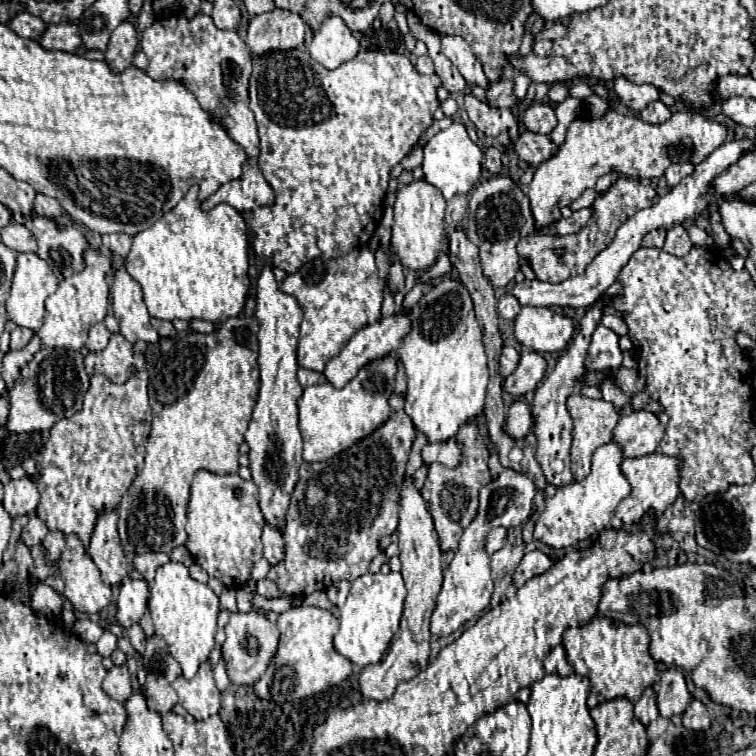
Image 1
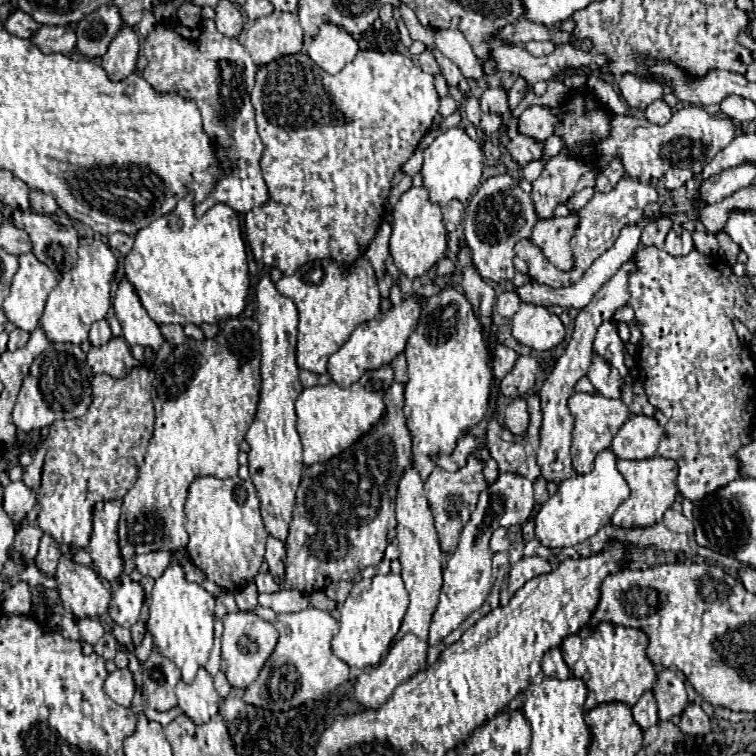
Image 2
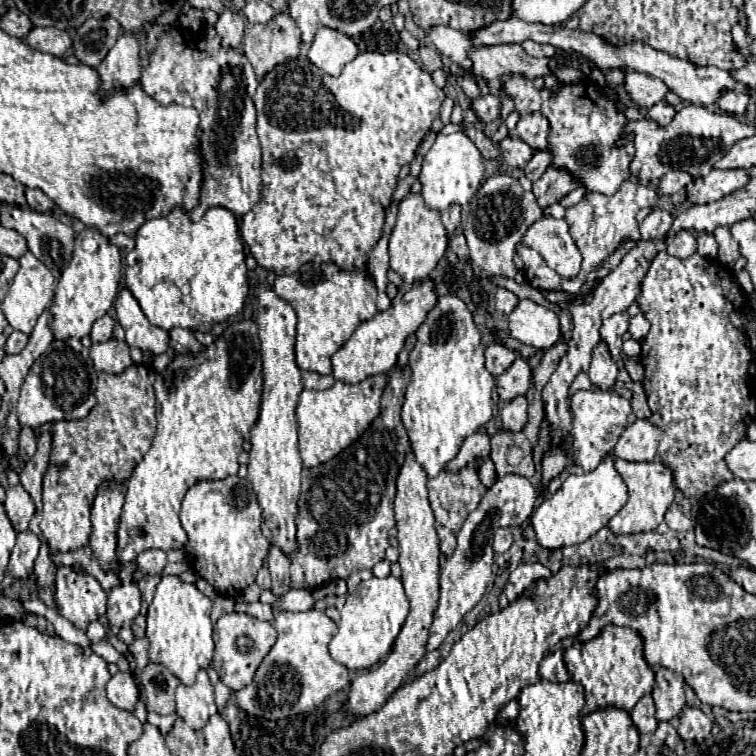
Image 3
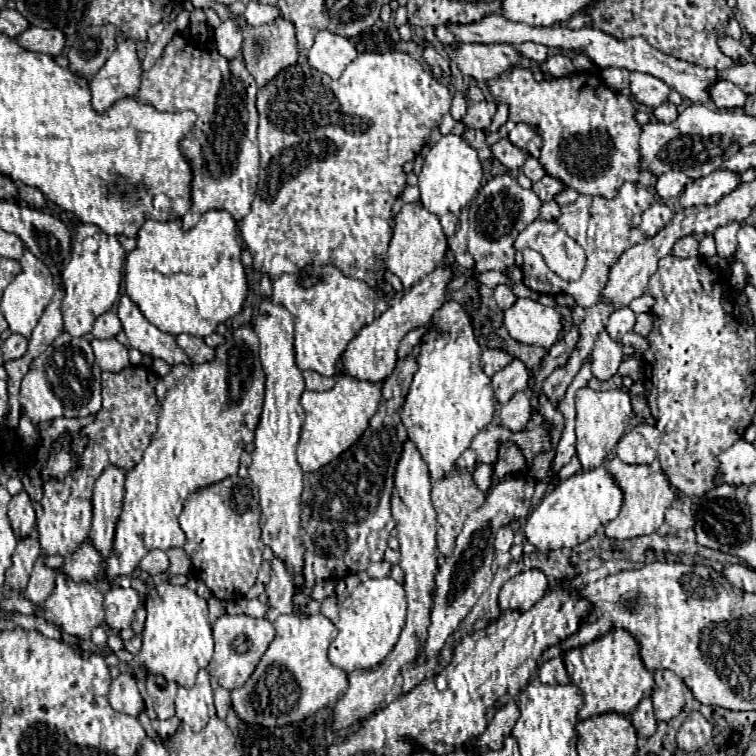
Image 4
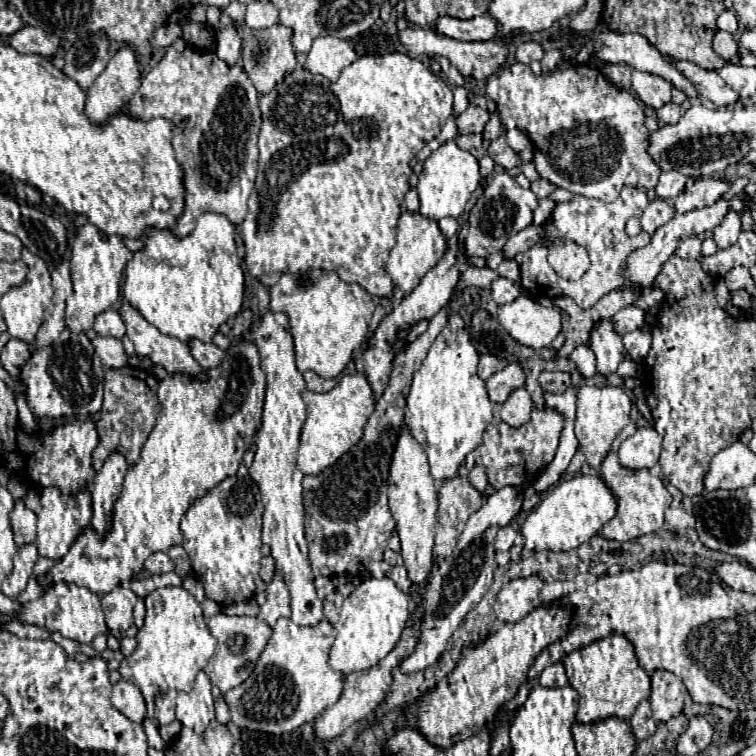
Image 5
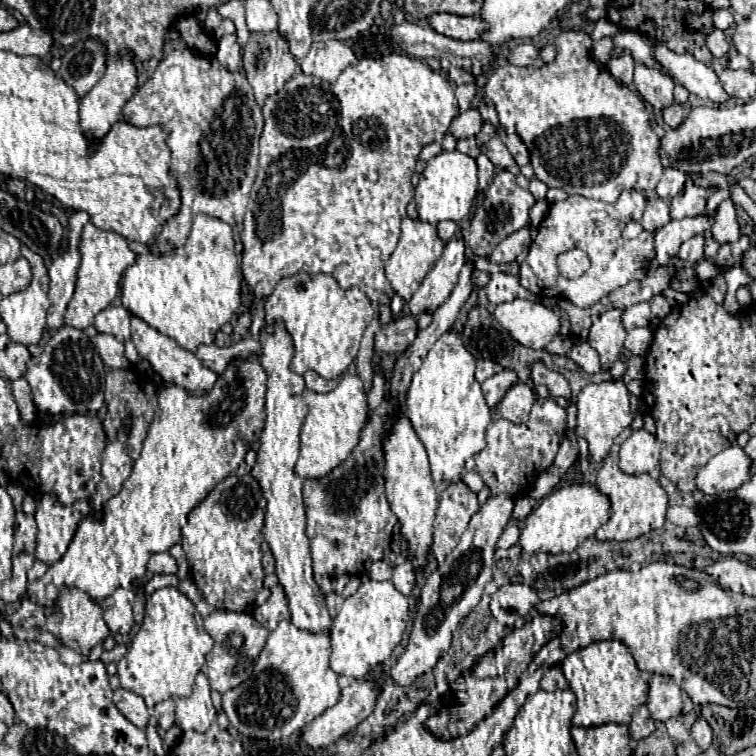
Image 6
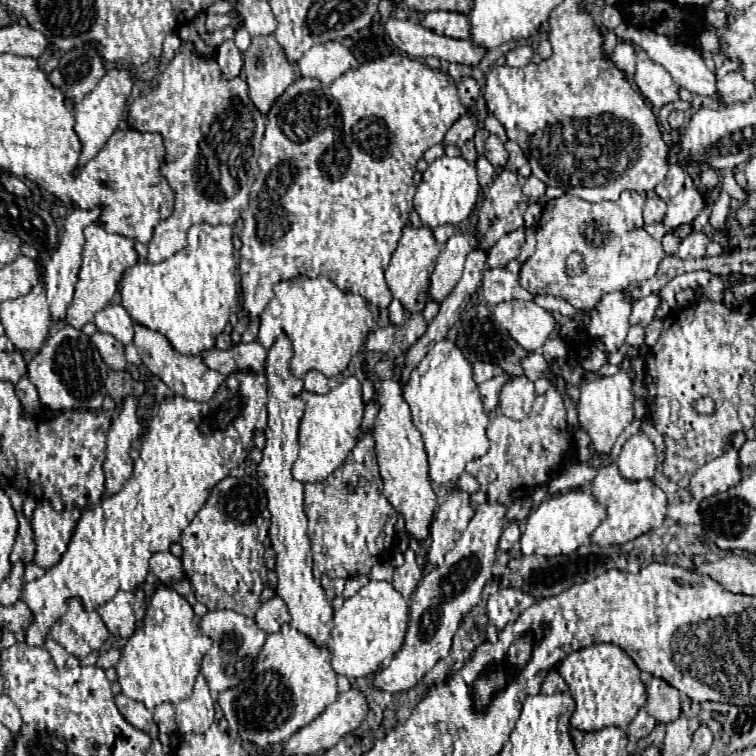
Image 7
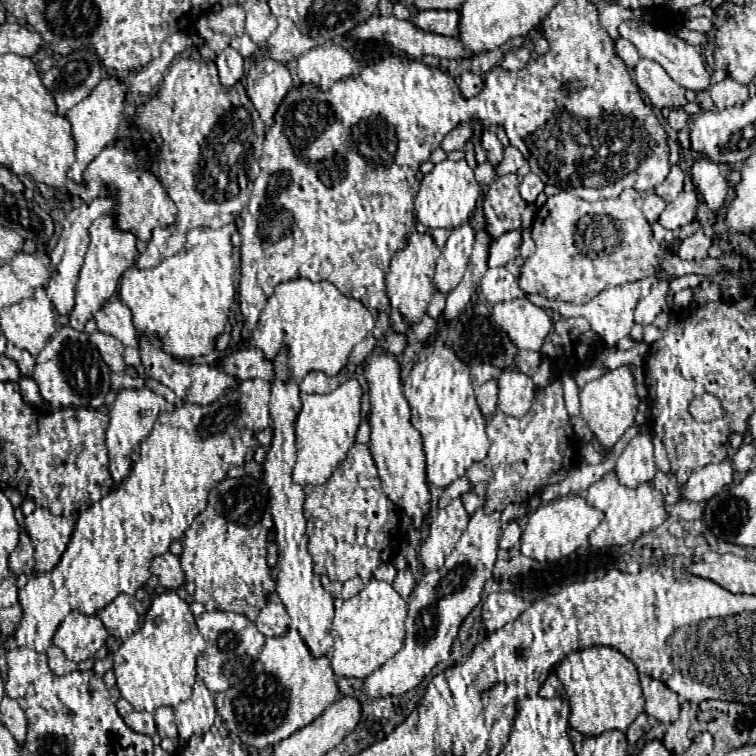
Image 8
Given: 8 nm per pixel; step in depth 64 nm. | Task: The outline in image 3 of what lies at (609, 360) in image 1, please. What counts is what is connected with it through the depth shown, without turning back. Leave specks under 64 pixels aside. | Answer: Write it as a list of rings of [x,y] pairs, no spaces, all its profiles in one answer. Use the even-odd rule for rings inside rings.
[[[620,312],[620,314],[614,314],[608,320],[604,320],[604,324],[600,328],[600,340],[608,344],[610,356],[618,364],[617,379],[622,382],[631,381],[628,372],[626,372],[624,358],[622,358],[622,334],[628,330],[628,324],[630,324],[630,316],[626,312]]]

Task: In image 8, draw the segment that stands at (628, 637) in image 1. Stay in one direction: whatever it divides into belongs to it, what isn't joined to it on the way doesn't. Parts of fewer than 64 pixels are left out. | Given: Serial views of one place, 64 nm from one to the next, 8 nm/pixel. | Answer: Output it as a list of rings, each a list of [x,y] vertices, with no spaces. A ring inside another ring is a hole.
[[[592,646],[568,654],[558,666],[556,674],[566,688],[570,700],[570,726],[584,736],[598,736],[606,730],[622,730],[644,712],[644,696],[636,666],[616,648]]]

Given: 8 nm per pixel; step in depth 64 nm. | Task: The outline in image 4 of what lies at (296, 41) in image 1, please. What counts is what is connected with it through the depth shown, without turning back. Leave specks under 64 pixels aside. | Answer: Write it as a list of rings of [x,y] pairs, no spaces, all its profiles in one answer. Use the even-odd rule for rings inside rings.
[[[280,16],[272,24],[246,28],[242,42],[242,56],[250,74],[256,78],[256,84],[266,86],[284,66],[292,66],[298,60],[298,42],[296,42],[294,24]]]

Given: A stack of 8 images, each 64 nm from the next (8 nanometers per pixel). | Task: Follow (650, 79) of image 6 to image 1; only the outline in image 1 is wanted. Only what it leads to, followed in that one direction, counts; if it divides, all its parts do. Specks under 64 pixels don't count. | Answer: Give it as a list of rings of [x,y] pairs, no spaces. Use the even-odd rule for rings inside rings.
[[[616,78],[614,80],[614,94],[618,96],[618,100],[626,108],[630,108],[634,112],[640,112],[644,106],[648,106],[654,100],[658,100],[660,92],[652,84],[640,84],[640,86],[636,86],[636,84],[628,82],[626,78]]]

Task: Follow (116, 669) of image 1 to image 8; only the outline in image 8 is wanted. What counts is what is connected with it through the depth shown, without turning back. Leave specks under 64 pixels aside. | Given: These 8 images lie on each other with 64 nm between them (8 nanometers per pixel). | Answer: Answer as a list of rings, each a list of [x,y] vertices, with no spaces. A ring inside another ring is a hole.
[[[120,698],[116,702],[116,706],[118,706],[120,716],[124,718],[124,722],[132,730],[136,730],[140,734],[146,734],[146,736],[152,736],[156,732],[156,724],[154,724],[154,718],[152,718],[150,712],[138,712],[138,710],[134,710],[132,704],[128,700],[124,700],[124,698]]]

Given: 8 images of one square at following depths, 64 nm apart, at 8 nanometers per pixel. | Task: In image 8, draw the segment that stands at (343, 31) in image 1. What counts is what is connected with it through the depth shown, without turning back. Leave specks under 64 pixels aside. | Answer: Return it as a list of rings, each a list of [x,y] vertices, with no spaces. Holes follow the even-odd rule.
[[[322,44],[298,58],[296,74],[300,82],[314,82],[328,90],[336,80],[360,74],[362,66],[340,44]]]

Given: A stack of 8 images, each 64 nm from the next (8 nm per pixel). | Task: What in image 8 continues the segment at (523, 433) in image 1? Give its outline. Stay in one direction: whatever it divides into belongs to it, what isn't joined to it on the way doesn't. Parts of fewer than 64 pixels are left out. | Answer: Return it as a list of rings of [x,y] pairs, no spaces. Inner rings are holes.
[[[504,370],[498,378],[498,388],[498,410],[514,418],[526,416],[536,394],[534,382],[522,372]]]

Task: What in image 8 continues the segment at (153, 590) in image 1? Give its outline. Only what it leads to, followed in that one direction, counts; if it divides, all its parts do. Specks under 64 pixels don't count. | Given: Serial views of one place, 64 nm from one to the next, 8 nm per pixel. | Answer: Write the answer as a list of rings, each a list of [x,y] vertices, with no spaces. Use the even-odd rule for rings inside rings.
[[[165,590],[152,600],[150,610],[144,616],[142,628],[132,634],[114,652],[116,686],[122,698],[126,698],[136,710],[154,712],[160,706],[176,708],[180,702],[192,696],[196,680],[196,658],[204,652],[206,640],[196,628],[194,616],[186,600],[174,590]]]

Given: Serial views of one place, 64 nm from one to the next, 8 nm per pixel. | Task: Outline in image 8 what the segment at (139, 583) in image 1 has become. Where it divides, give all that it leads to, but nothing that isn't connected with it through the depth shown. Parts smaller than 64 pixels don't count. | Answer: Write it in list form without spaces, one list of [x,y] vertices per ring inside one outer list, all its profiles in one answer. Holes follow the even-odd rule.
[[[118,594],[98,616],[108,628],[110,636],[126,640],[138,630],[138,614],[134,610],[134,598],[128,594]]]

